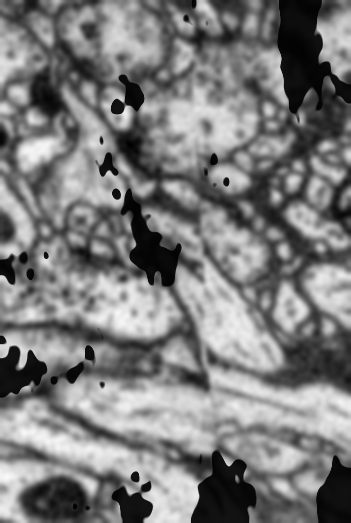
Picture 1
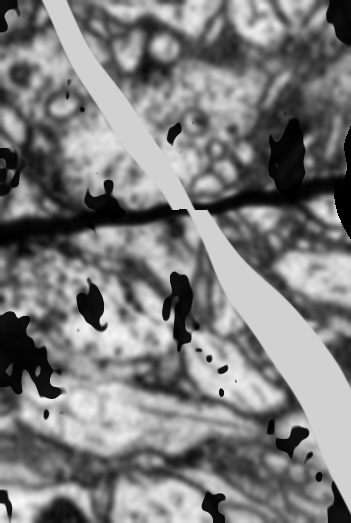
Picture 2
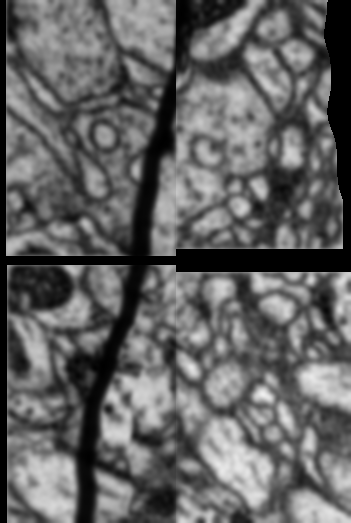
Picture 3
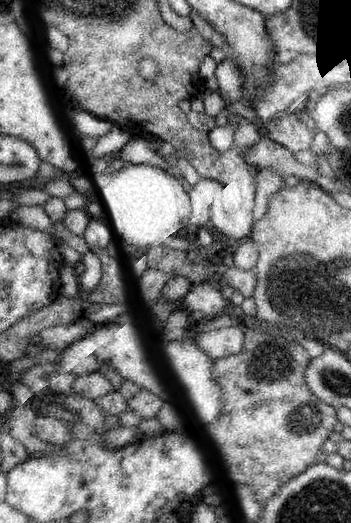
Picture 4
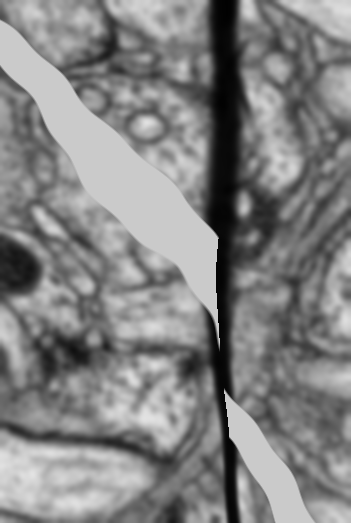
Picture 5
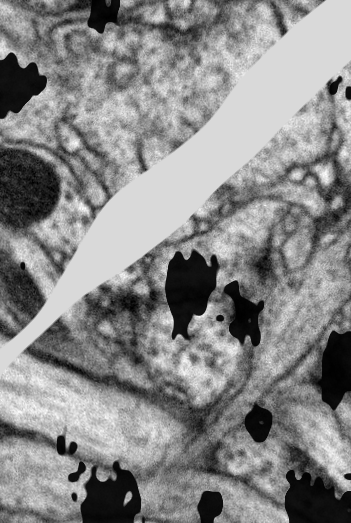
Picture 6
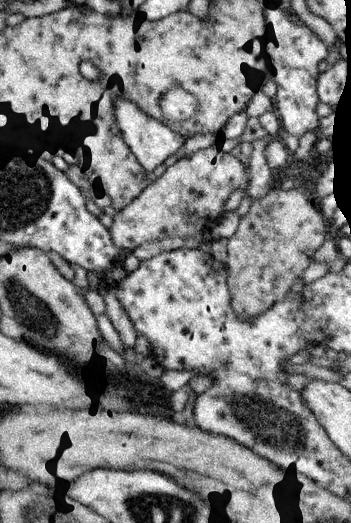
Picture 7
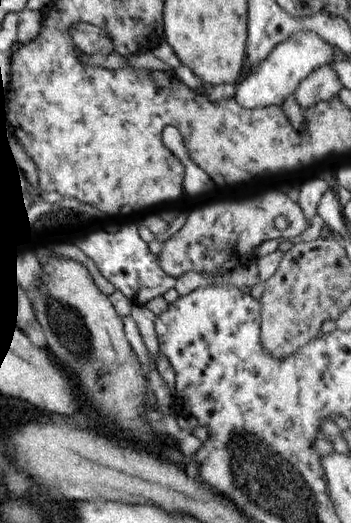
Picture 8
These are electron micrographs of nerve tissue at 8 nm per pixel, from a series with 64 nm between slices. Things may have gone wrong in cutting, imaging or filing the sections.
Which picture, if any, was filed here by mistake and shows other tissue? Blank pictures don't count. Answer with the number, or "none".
4

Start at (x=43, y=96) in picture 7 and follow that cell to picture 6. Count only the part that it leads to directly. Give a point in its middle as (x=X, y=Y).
(x=203, y=89)

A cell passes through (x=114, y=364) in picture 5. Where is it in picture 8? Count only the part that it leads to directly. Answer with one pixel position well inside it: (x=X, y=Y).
(x=262, y=418)

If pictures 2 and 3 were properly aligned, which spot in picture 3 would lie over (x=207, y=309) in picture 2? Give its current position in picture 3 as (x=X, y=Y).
(x=233, y=380)

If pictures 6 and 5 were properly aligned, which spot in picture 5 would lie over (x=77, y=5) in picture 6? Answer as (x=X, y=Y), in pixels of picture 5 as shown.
(x=85, y=61)

